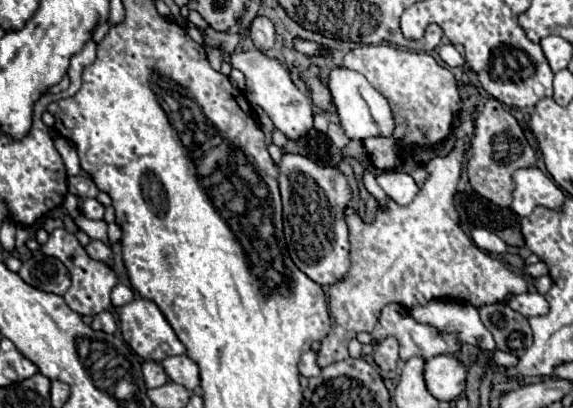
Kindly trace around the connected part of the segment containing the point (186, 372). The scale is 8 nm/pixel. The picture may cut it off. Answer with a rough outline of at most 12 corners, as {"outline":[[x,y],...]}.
{"outline":[[187,355],[167,357],[165,373],[189,391],[201,385],[199,367]]}

